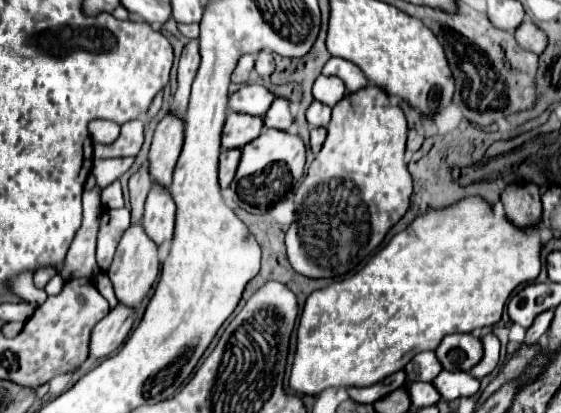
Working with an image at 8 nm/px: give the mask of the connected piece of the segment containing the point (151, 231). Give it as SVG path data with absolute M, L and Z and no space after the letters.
M151 187L143 215L143 229L147 237L157 247L161 247L163 243L171 241L173 225L175 225L175 203L169 195L169 189L155 191L155 187Z

